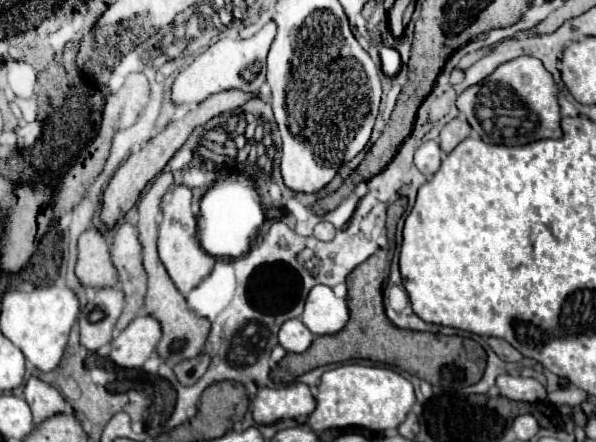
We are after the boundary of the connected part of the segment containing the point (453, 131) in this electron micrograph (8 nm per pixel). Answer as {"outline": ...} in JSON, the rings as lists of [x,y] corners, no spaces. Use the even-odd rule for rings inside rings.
{"outline":[[[454,118],[440,132],[440,148],[446,154],[452,152],[464,138],[470,136],[470,132],[472,132],[472,128],[470,128],[470,124],[464,118]]]}

